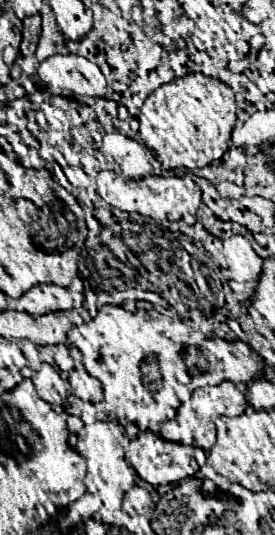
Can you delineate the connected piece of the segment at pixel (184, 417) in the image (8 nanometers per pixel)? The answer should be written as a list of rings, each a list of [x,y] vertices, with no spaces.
[[[223,382],[223,384],[217,384],[217,386],[207,386],[207,388],[201,388],[201,390],[195,390],[189,400],[181,402],[181,406],[177,408],[177,416],[169,422],[165,422],[161,428],[159,428],[159,434],[161,438],[165,440],[171,440],[171,442],[181,442],[181,444],[189,444],[189,446],[201,446],[203,454],[205,454],[205,464],[199,468],[199,472],[191,478],[207,478],[211,482],[215,482],[219,486],[221,492],[227,492],[229,486],[237,482],[229,482],[227,478],[223,478],[221,474],[217,474],[211,466],[207,466],[207,452],[213,448],[213,442],[215,442],[215,424],[213,420],[219,416],[219,414],[225,414],[225,416],[237,416],[237,414],[243,414],[247,408],[247,400],[245,400],[245,394],[241,390],[237,390],[231,382]]]

